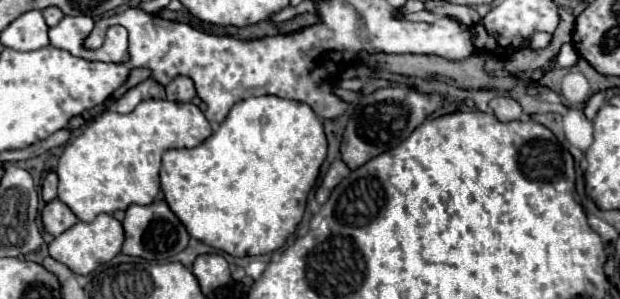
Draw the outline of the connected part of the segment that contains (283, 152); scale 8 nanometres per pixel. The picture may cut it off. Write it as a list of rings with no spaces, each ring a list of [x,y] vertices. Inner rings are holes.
[[[258,96],[238,102],[220,128],[200,146],[190,150],[166,150],[162,156],[162,192],[170,210],[184,222],[188,234],[230,256],[268,254],[286,244],[286,238],[302,220],[306,198],[316,184],[326,158],[322,122],[304,102],[276,96]]]

